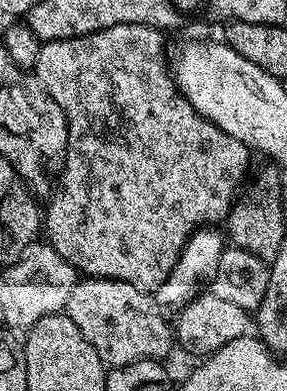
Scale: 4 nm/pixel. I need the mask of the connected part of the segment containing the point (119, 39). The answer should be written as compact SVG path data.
M125 24L112 26L108 30L100 30L96 34L87 36L77 36L67 40L48 40L43 43L40 58L36 58L36 66L32 69L33 75L38 77L39 82L48 90L48 94L52 94L60 110L64 110L70 127L66 166L60 173L62 185L59 188L57 185L56 191L49 197L50 205L47 208L45 205L44 208L45 239L69 264L73 264L79 273L90 278L104 276L108 280L123 280L148 293L153 293L172 274L172 268L176 266L193 232L203 226L217 225L217 220L218 223L225 221L230 215L230 207L234 205L243 187L242 179L250 168L250 156L252 157L251 149L246 148L244 142L232 138L232 134L224 134L220 126L205 120L178 91L171 69L162 61L162 36L163 33L152 26Z

